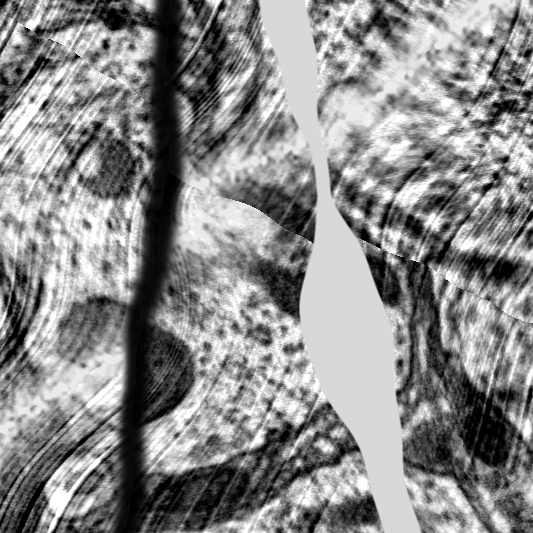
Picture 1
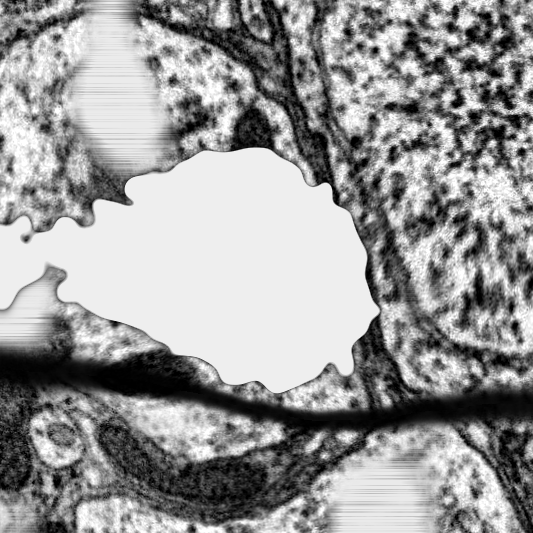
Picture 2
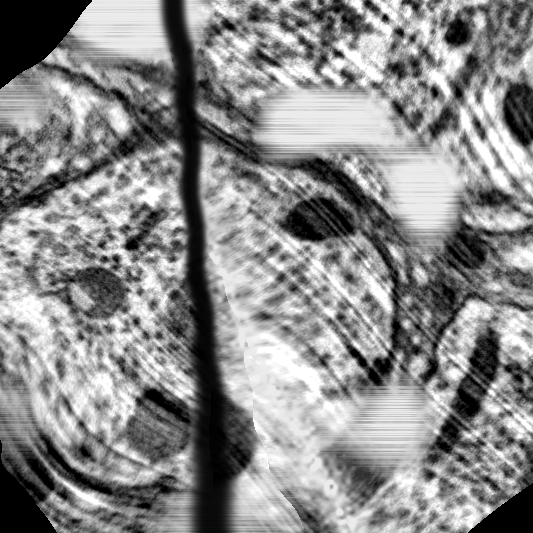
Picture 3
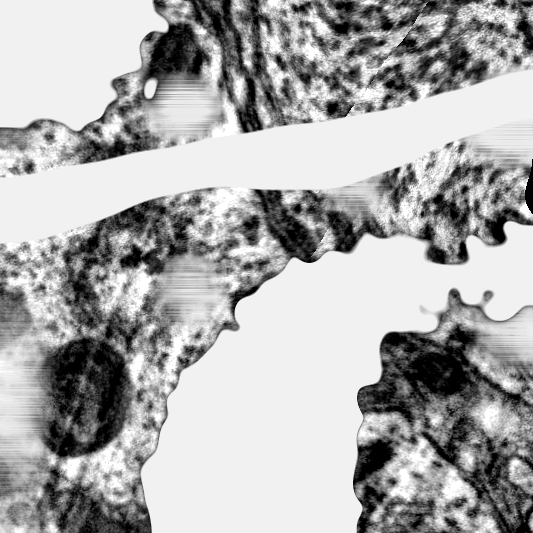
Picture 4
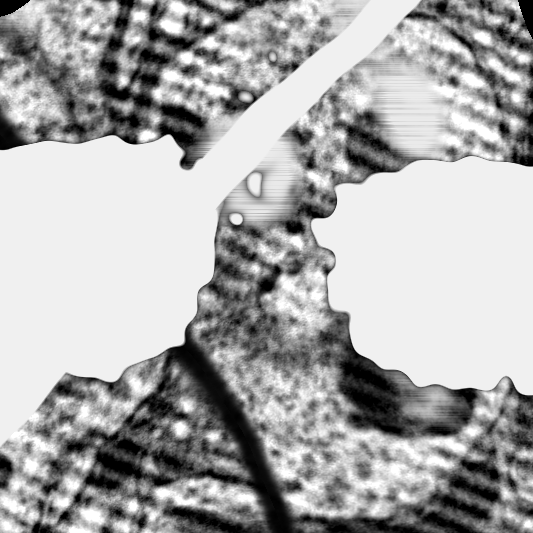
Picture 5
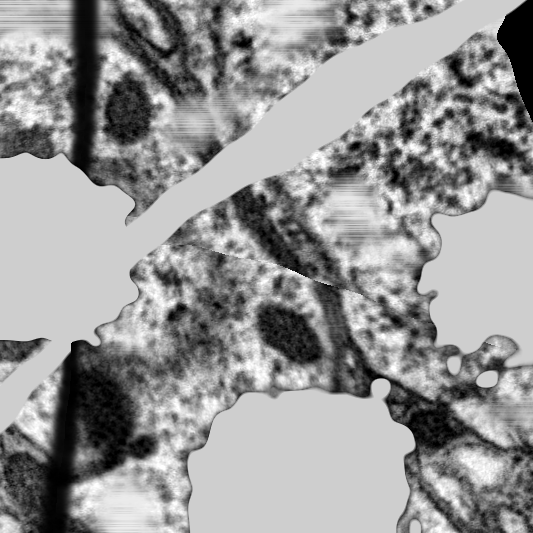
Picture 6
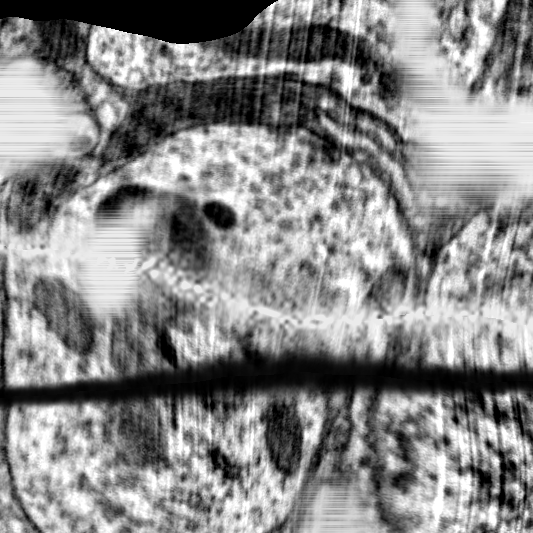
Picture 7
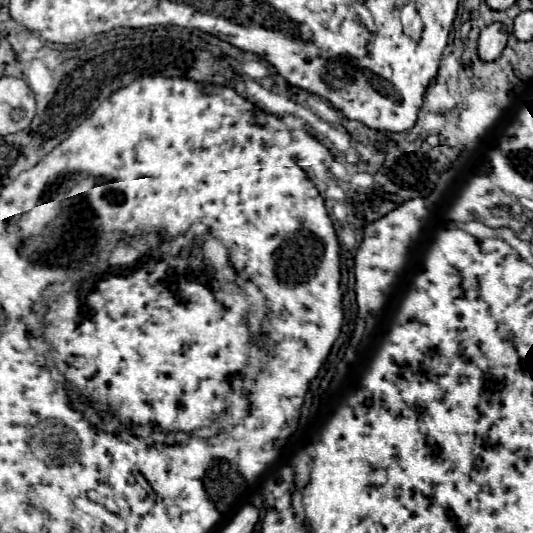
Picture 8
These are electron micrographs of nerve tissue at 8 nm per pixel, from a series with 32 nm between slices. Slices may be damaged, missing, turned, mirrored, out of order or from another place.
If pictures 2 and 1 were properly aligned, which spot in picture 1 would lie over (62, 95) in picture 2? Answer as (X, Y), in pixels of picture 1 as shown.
(82, 111)

